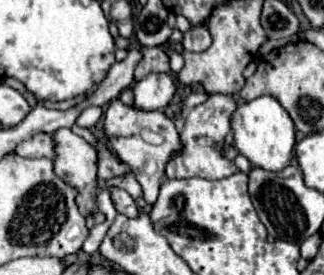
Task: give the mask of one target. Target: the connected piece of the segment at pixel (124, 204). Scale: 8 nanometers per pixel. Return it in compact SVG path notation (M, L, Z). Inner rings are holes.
M108 189L108 191L110 191L112 203L114 203L114 207L116 207L118 213L124 213L128 217L136 217L138 215L136 201L124 189Z

